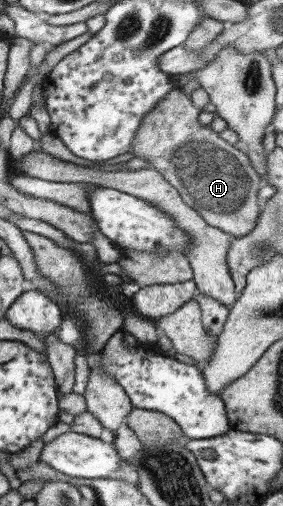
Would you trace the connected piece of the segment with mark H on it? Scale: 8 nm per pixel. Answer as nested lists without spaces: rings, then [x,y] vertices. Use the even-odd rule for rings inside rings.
[[[173,88],[164,97],[160,98],[160,101],[151,108],[150,111],[146,112],[146,115],[143,115],[142,122],[139,123],[137,130],[134,134],[134,139],[132,140],[130,146],[130,152],[133,152],[134,156],[137,158],[142,158],[145,160],[146,164],[150,168],[154,168],[161,174],[161,176],[171,185],[173,188],[177,189],[177,192],[180,194],[182,201],[186,205],[190,205],[192,209],[195,209],[201,216],[202,220],[208,225],[215,229],[218,229],[221,232],[234,238],[241,238],[246,236],[257,224],[258,216],[261,211],[262,203],[257,198],[256,192],[261,187],[261,178],[253,170],[250,165],[248,156],[245,154],[245,143],[244,142],[235,142],[235,144],[229,144],[225,142],[216,132],[211,130],[209,125],[202,125],[198,121],[198,116],[200,109],[195,108],[194,103],[190,100],[190,97],[185,95],[180,88]]]

